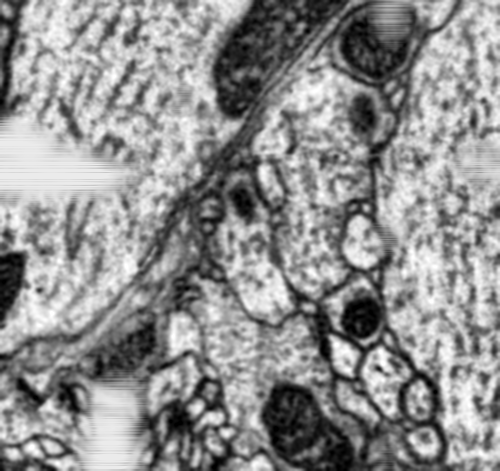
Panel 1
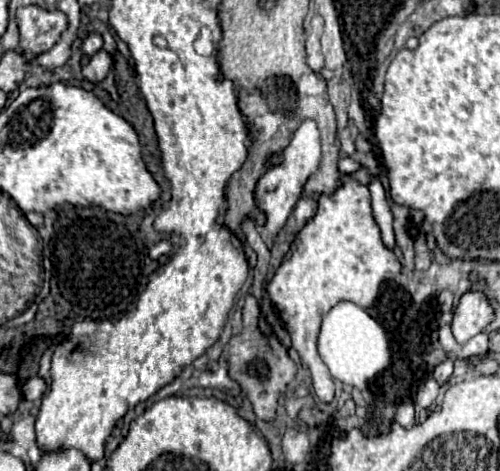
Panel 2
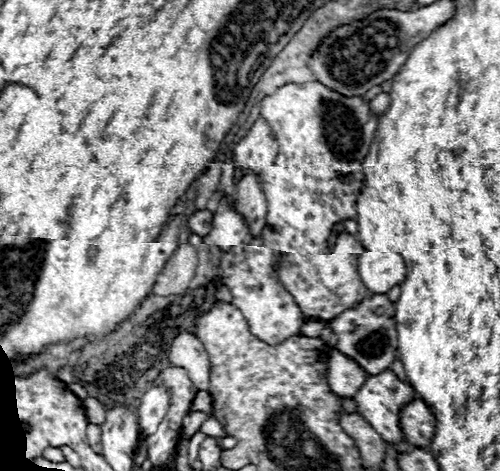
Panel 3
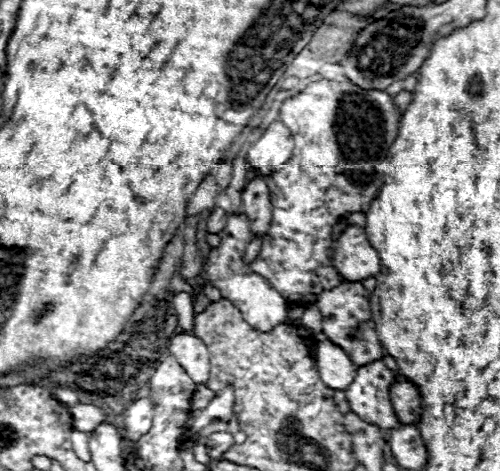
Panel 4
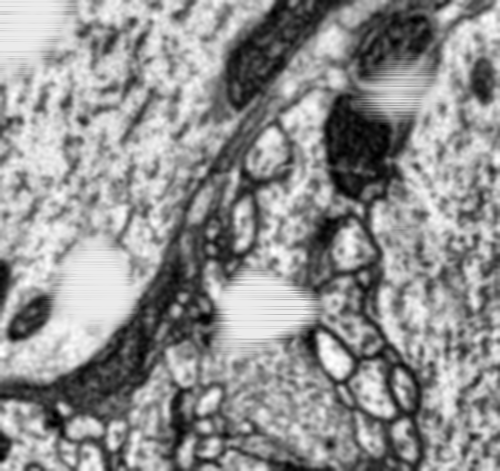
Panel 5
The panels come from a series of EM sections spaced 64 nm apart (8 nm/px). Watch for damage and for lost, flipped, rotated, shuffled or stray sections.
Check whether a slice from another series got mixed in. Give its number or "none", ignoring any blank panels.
2

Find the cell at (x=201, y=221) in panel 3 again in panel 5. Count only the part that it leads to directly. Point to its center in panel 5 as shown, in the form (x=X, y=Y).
(x=214, y=227)

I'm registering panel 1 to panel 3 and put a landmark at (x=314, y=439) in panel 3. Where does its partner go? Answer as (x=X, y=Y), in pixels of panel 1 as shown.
(x=322, y=427)

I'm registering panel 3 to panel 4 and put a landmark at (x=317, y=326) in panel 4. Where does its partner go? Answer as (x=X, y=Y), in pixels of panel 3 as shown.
(x=333, y=339)

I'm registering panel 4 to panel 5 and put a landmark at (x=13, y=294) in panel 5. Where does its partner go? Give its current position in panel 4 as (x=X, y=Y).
(x=24, y=286)

